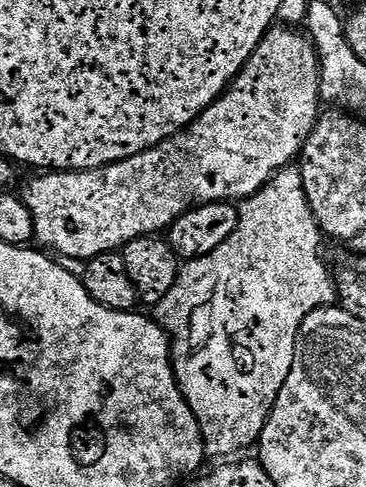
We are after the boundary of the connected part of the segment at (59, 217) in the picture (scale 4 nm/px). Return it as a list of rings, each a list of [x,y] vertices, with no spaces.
[[[290,26],[271,27],[226,91],[188,127],[155,148],[86,172],[50,170],[35,175],[38,177],[27,186],[24,199],[34,219],[37,243],[70,260],[89,262],[105,252],[117,252],[141,236],[165,233],[192,205],[241,202],[256,194],[275,172],[282,171],[293,161],[290,160],[293,156],[294,159],[301,157],[302,147],[318,125],[322,98],[318,51],[314,49],[314,41],[299,32]]]

